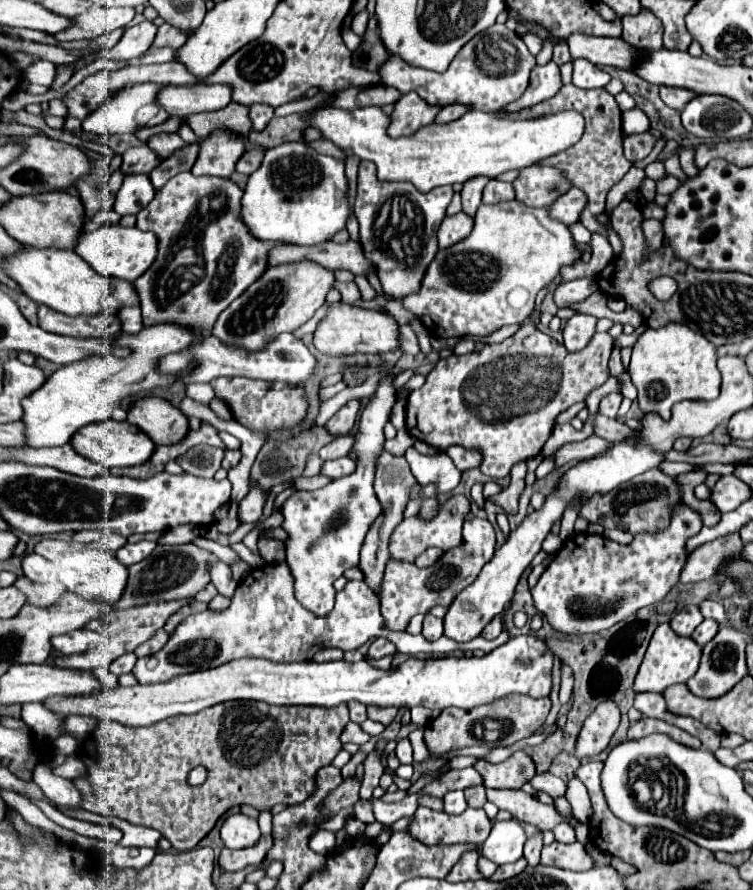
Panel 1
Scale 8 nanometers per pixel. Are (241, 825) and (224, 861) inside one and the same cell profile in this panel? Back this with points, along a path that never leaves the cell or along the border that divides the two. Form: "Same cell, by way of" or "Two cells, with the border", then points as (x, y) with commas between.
Two cells, with the border (224, 846), (228, 847), (229, 849), (251, 848), (262, 836)

